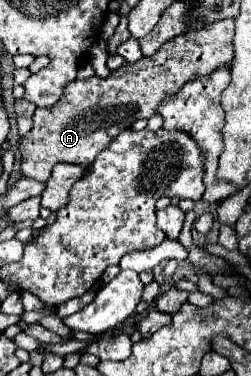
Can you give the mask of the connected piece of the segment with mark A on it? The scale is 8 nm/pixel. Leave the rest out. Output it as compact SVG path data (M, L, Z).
M223 19L223 21L217 21L211 27L205 27L201 31L179 35L179 37L167 41L155 55L143 57L137 63L125 63L121 69L113 71L107 79L93 75L89 79L71 81L65 87L57 105L53 105L49 109L39 107L35 111L33 131L27 137L21 137L21 155L23 155L21 173L23 173L23 177L46 182L53 167L61 161L89 165L95 159L95 155L101 149L105 149L123 129L131 127L131 123L137 119L153 117L159 103L169 99L169 95L173 95L173 91L179 91L187 81L209 75L209 73L217 71L217 67L229 67L231 59L233 59L233 33L235 33L233 19Z

